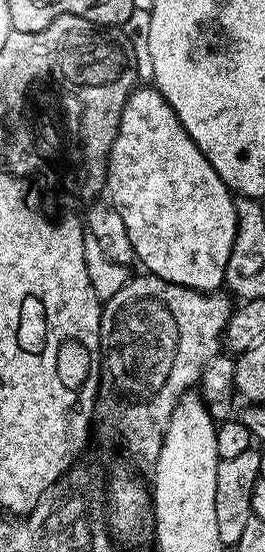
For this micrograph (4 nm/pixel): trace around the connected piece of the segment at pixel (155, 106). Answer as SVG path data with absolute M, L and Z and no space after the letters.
M137 85L133 89L131 96L126 100L126 104L121 110L116 139L113 140L108 152L106 194L112 197L112 202L110 201L111 209L116 210L118 216L122 216L122 224L126 224L126 232L130 238L130 244L133 245L133 250L136 253L135 261L139 265L144 265L143 269L147 273L158 276L170 284L178 284L191 290L219 291L224 286L226 264L230 258L230 248L234 244L234 236L236 235L236 204L233 191L228 189L228 185L221 180L218 172L214 172L214 168L206 160L206 156L202 156L198 144L194 144L194 140L188 135L186 128L178 120L174 108L170 108L170 104L161 96L155 85L147 85Z

